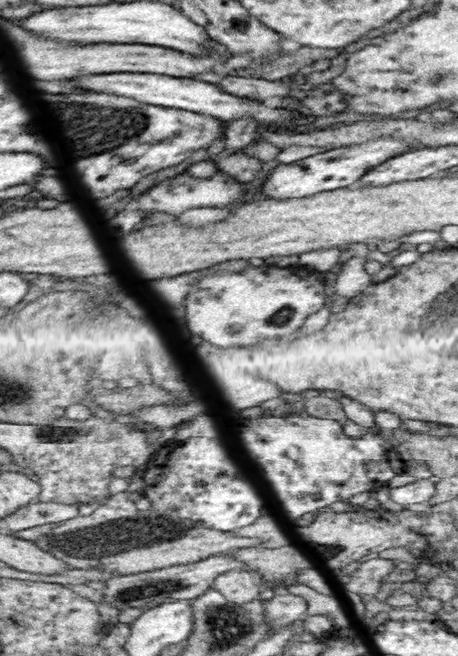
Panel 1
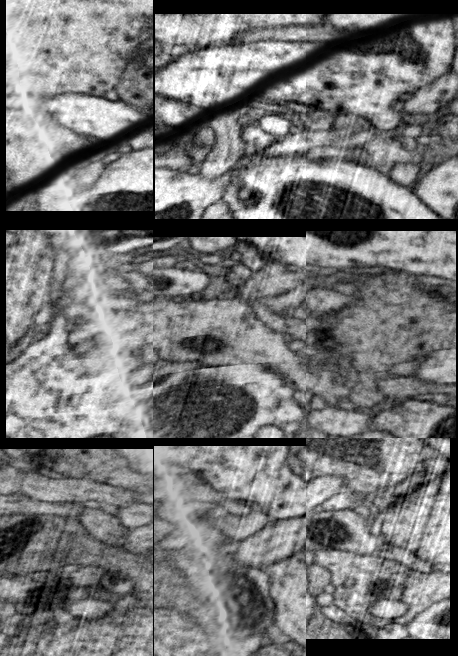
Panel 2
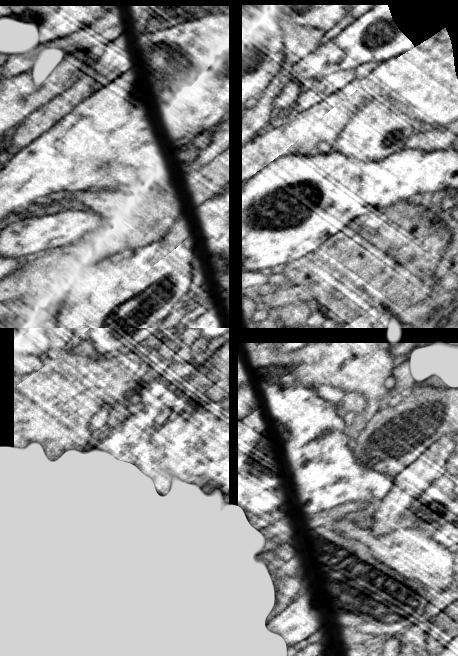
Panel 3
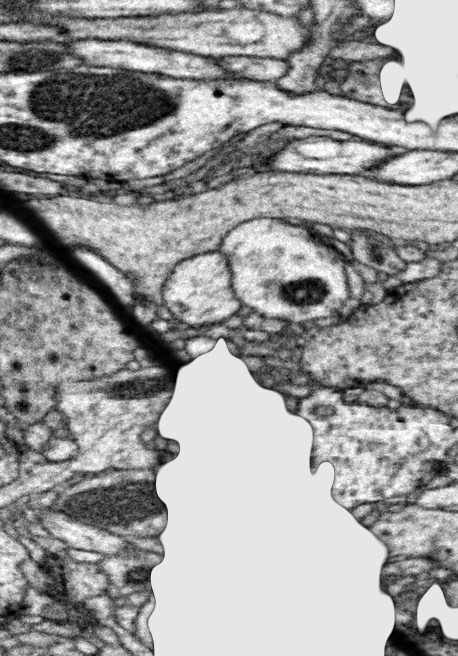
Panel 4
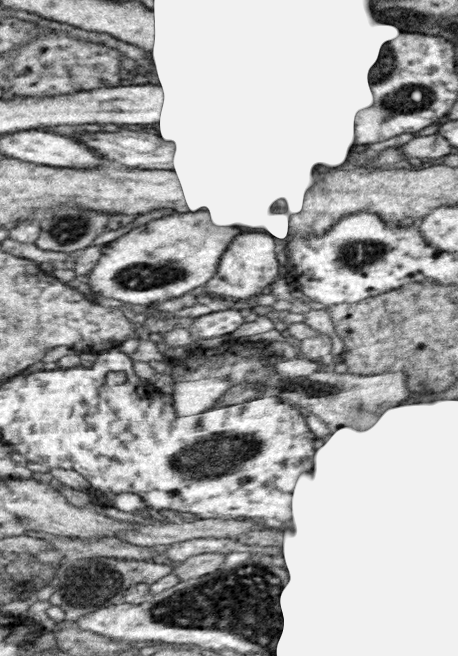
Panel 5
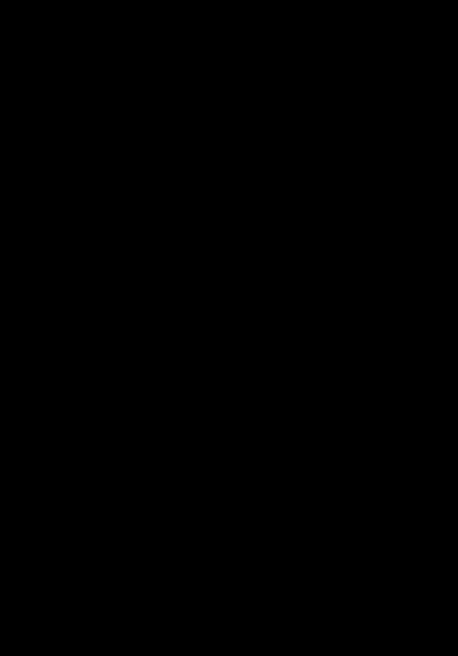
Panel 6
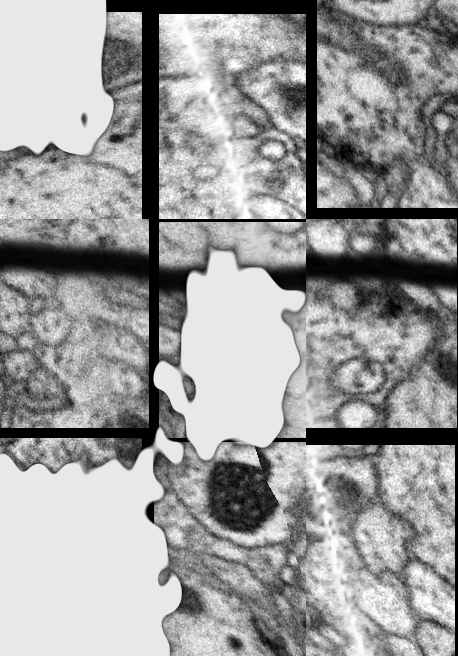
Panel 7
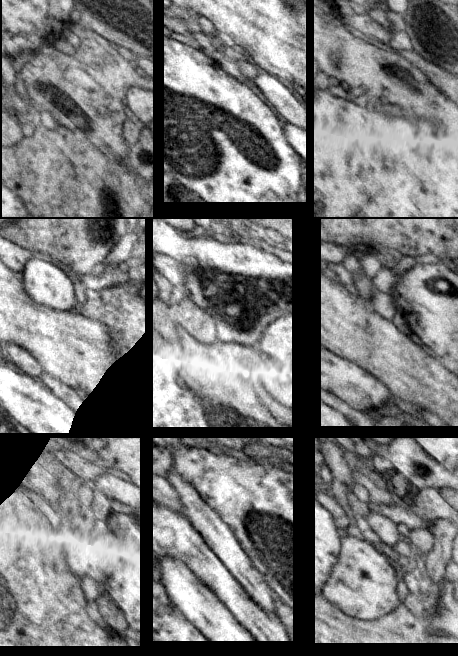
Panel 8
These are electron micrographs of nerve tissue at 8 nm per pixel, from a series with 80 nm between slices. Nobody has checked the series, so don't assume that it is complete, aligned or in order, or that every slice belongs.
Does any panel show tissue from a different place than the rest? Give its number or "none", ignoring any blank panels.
7

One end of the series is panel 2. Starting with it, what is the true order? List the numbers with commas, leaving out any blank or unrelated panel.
2, 3, 5, 4, 8, 1

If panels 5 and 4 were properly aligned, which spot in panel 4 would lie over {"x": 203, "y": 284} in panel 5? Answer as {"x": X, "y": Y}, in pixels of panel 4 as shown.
{"x": 244, "y": 303}

